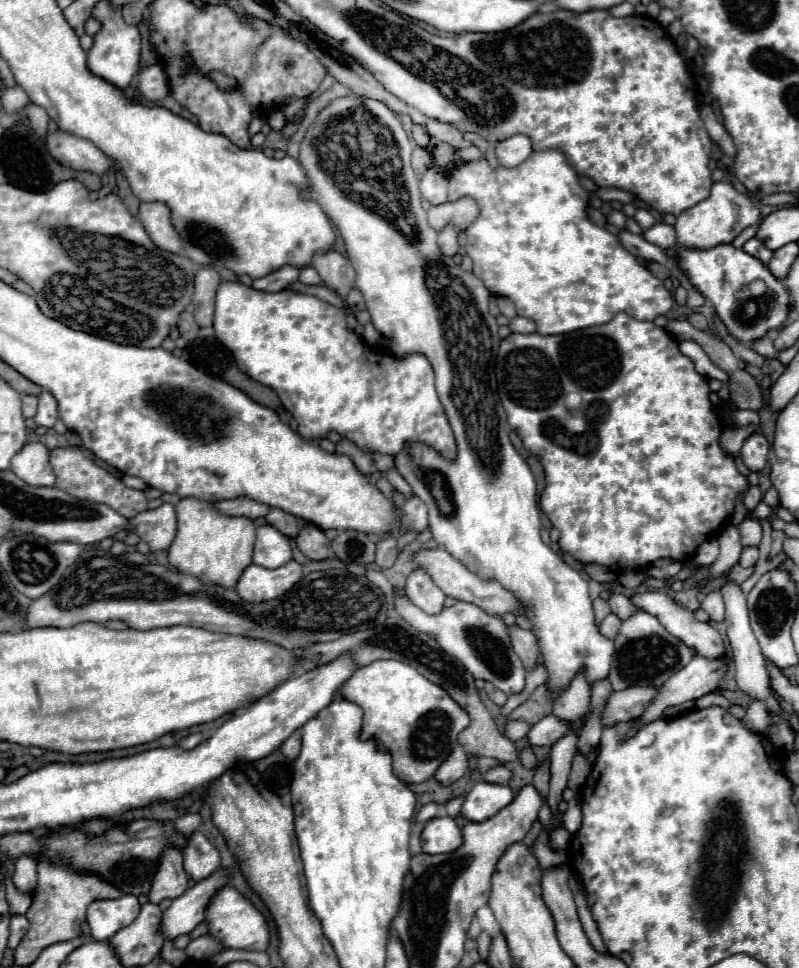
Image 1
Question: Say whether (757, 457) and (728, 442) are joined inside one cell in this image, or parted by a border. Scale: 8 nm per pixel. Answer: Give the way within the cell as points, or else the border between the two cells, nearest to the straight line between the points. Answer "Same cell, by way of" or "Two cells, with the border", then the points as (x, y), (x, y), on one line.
Two cells, with the border (740, 455), (743, 443), (753, 433), (759, 431)

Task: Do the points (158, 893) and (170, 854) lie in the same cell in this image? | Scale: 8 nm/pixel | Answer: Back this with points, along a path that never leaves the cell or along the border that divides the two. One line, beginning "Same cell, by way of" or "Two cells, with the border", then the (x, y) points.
Same cell, by way of (168, 867)

